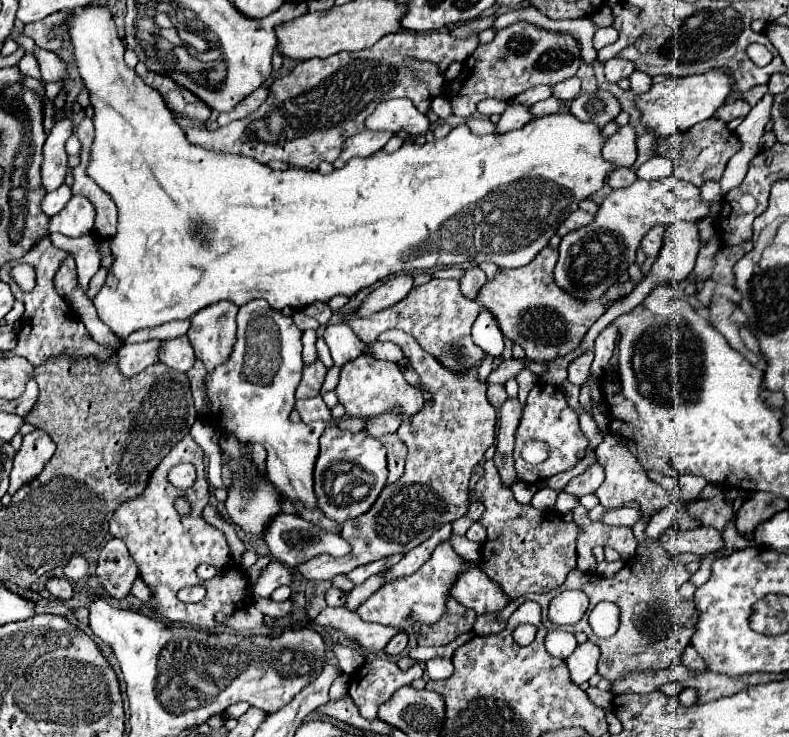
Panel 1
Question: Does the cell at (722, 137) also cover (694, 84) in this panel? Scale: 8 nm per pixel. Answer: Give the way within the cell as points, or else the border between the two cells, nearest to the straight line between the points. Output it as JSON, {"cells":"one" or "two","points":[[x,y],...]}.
{"cells":"two","points":[[660,139],[670,137],[671,135],[683,131],[688,131],[691,127],[697,125],[697,123],[702,123],[705,122],[707,119],[714,118]]}

